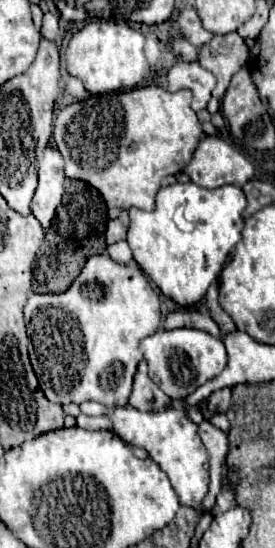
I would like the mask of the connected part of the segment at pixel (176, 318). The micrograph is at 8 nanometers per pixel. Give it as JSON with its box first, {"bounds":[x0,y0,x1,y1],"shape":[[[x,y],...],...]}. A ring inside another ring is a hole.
{"bounds":[164,309,220,337],"shape":[[[196,309],[174,311],[166,317],[164,329],[178,329],[178,327],[194,327],[194,329],[202,329],[206,333],[212,333],[214,337],[220,337],[220,329],[214,323],[214,319],[208,313],[202,313]]]}

